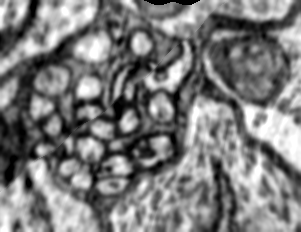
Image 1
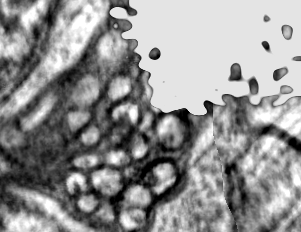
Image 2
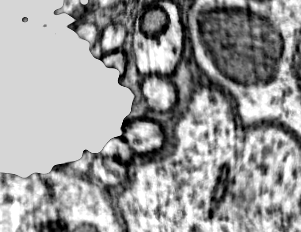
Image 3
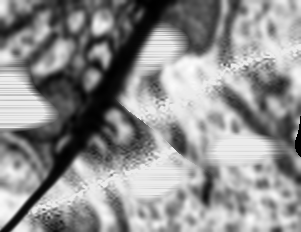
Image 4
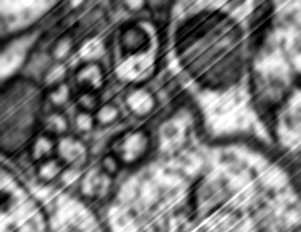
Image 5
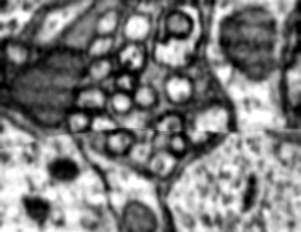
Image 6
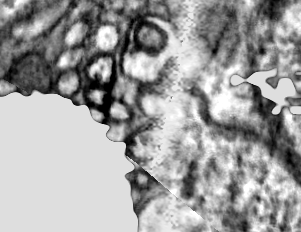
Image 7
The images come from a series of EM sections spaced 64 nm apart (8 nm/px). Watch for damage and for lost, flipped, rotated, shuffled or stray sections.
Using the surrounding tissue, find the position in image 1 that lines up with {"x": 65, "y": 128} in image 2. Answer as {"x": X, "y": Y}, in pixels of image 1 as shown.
{"x": 32, "y": 111}

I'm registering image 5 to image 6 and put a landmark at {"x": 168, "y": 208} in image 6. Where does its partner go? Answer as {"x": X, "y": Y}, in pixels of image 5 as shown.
{"x": 109, "y": 228}

